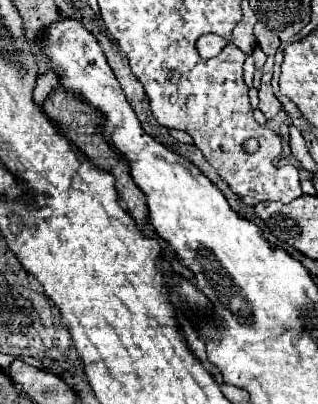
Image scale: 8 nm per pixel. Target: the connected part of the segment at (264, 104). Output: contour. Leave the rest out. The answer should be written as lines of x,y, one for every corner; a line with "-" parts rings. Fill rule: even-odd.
269,57
263,67
263,77
261,77
261,87
259,87
259,99
261,99
259,109
263,111
265,119
273,119
281,111
281,103
271,91
271,77
273,77
273,57

